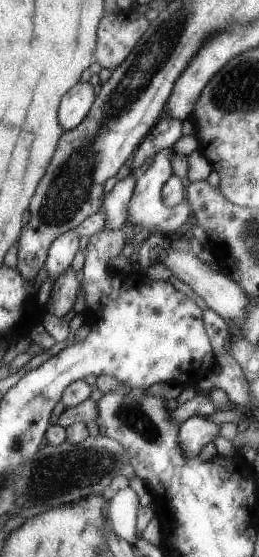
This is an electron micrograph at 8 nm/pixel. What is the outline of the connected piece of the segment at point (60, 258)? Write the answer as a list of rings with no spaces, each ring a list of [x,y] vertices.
[[[71,229],[67,233],[60,234],[49,245],[47,258],[44,260],[44,268],[47,272],[46,279],[48,277],[56,279],[60,272],[63,272],[70,266],[71,259],[77,252],[78,239],[74,229]]]

